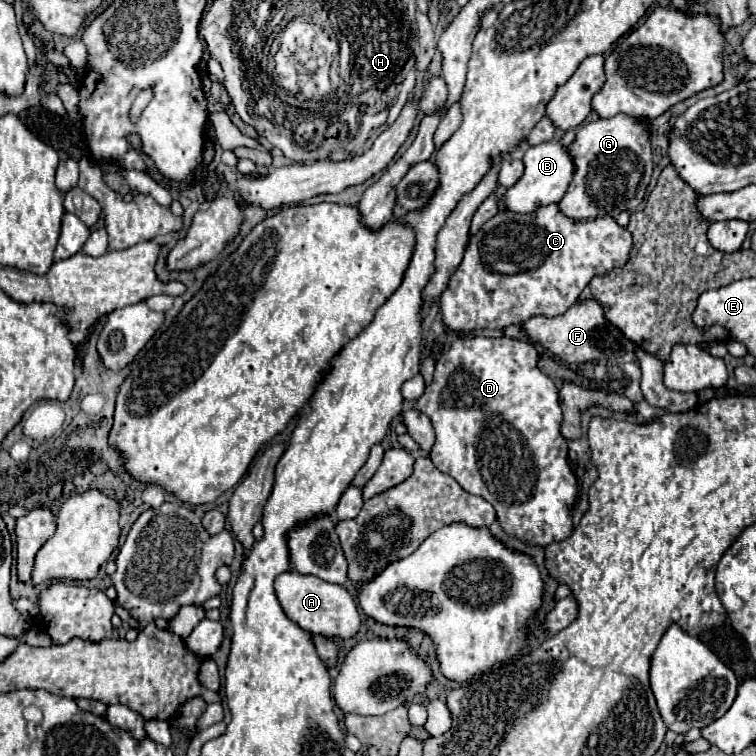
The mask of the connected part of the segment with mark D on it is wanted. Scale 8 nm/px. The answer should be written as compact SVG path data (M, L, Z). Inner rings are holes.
M467 337L467 339L457 339L453 341L451 349L447 353L443 353L437 363L435 363L435 373L433 373L433 383L425 387L425 393L417 399L417 409L427 413L433 421L435 433L437 433L437 441L429 453L431 461L435 463L435 467L447 475L451 475L465 491L473 493L473 495L481 495L483 499L487 499L495 511L497 511L497 519L503 525L503 529L523 541L529 541L533 545L541 545L547 547L553 541L563 541L571 535L573 531L573 521L571 521L571 509L573 503L577 499L579 493L579 483L577 477L573 473L573 469L569 467L567 461L567 439L561 435L561 407L559 407L559 389L557 385L545 375L541 373L541 369L537 367L539 361L539 353L537 349L523 339L509 339L509 337Z

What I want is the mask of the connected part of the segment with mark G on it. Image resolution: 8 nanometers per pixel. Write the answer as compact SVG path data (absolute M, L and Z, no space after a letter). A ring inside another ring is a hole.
M619 113L611 119L591 121L577 131L569 149L575 161L575 177L557 203L565 217L579 223L605 215L615 219L621 211L635 211L645 197L653 171L649 129L641 119Z

